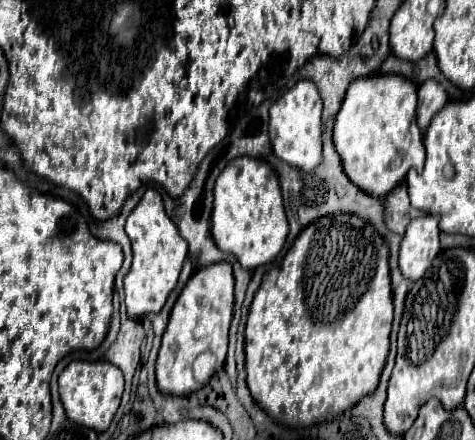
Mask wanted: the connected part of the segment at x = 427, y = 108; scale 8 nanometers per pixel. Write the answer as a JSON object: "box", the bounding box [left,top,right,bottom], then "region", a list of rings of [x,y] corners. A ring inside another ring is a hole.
{"box":[417,79,447,131],"region":[[[429,79],[429,81],[425,81],[425,83],[419,85],[417,123],[419,123],[421,131],[425,131],[429,127],[433,115],[437,111],[441,111],[445,103],[447,103],[447,93],[443,91],[443,87],[435,79]]]}

